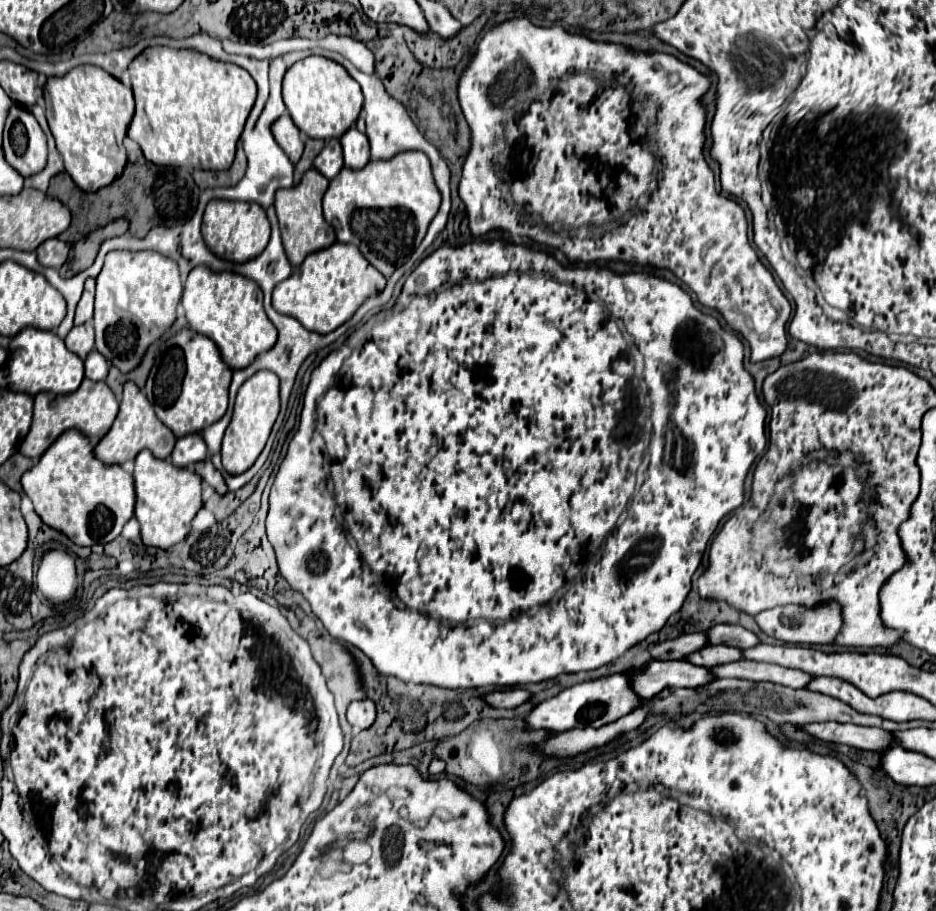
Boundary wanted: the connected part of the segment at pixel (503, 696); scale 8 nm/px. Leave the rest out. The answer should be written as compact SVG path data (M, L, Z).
M510 688L510 690L498 690L498 692L484 694L484 700L496 708L516 708L522 702L526 702L528 698L530 698L530 694L522 688Z

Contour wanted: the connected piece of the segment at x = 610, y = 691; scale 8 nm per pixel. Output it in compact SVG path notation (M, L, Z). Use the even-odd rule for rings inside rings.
M612 674L612 676L598 678L598 680L576 684L576 686L570 686L570 688L558 692L556 696L534 706L522 720L524 720L526 730L562 732L562 730L576 728L576 726L600 728L608 722L614 722L614 718L620 718L620 716L636 710L638 704L640 704L640 696L636 696L636 694L632 694L632 690L628 690L628 680L624 678L624 674Z

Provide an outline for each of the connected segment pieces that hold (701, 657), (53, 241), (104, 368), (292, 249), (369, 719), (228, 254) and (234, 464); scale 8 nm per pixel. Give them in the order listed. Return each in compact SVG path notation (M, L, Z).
M706 644L704 648L692 652L688 658L688 662L696 664L696 666L704 666L704 668L712 668L724 662L734 662L740 660L740 650L738 648L730 648L730 646L712 646Z
M50 238L44 244L38 246L36 254L38 254L38 262L46 268L60 268L66 262L70 246L58 238Z
M92 350L92 354L88 354L84 362L84 376L94 382L100 382L108 376L108 362L104 362L104 356L98 350Z
M310 168L298 186L292 186L288 190L278 190L274 208L278 216L278 226L282 232L282 244L286 250L286 256L294 268L298 268L304 258L316 250L324 250L326 246L336 242L336 234L328 222L324 222L322 216L322 196L328 188L328 178L324 178L318 170Z
M364 698L364 700L356 700L356 702L348 704L346 720L352 726L354 734L368 728L368 726L372 726L374 718L376 718L376 706L374 706L372 700Z
M210 200L202 218L202 238L214 256L242 264L256 258L266 248L270 240L270 222L266 212L254 202Z
M256 372L254 376L250 376L238 390L236 396L236 404L234 404L234 414L232 414L232 422L226 428L226 436L222 440L222 466L228 474L242 474L244 470L248 470L252 466L252 462L256 462L256 458L260 456L268 434L272 430L272 424L280 412L280 380L276 378L276 374L272 372Z

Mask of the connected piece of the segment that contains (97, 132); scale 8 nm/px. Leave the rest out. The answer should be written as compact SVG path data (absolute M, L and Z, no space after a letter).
M76 66L66 76L60 78L48 78L44 86L44 100L46 100L46 118L50 132L56 140L56 148L64 160L64 170L72 176L78 188L84 192L96 192L110 182L114 182L124 166L126 166L126 150L124 150L124 136L128 130L128 124L134 114L134 96L128 86L118 82L114 76L104 72L98 66Z

